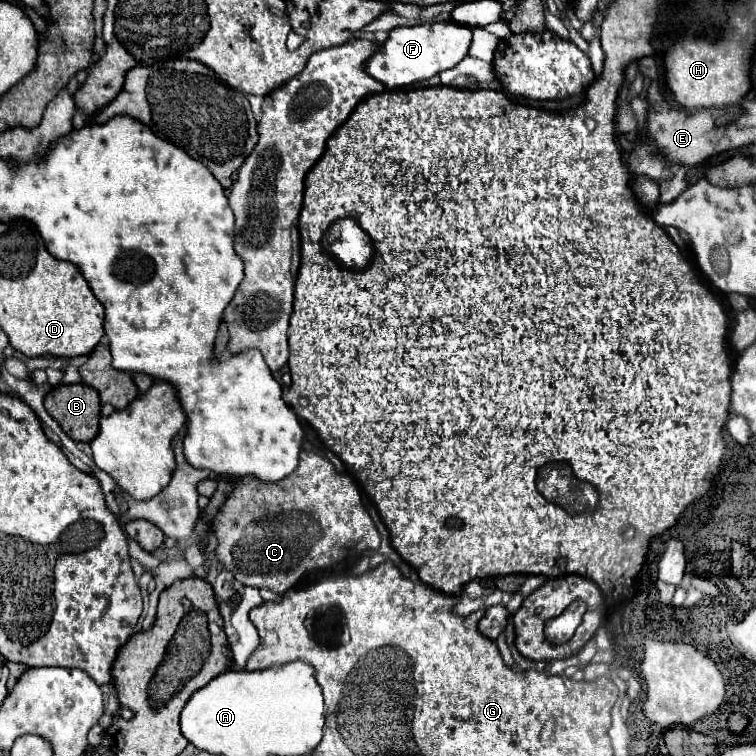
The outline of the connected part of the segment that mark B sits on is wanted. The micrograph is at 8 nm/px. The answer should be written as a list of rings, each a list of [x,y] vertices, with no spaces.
[[[61,384],[45,396],[47,412],[77,442],[91,442],[99,434],[101,400],[87,384]]]

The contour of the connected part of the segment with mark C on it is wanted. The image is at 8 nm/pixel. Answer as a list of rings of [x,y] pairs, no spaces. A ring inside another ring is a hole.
[[[309,450],[299,454],[299,468],[279,482],[265,482],[255,476],[239,478],[233,494],[219,508],[213,530],[217,536],[215,552],[219,562],[245,586],[269,588],[277,594],[291,590],[305,574],[345,560],[353,550],[369,552],[379,548],[379,532],[363,508],[361,492],[353,476],[339,474],[327,458]]]

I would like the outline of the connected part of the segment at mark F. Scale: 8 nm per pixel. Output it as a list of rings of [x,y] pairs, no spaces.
[[[453,20],[393,28],[389,32],[387,42],[367,62],[367,72],[379,82],[383,82],[387,88],[409,86],[421,80],[429,80],[441,70],[457,66],[467,56],[469,46],[471,46],[471,28],[461,26]]]

